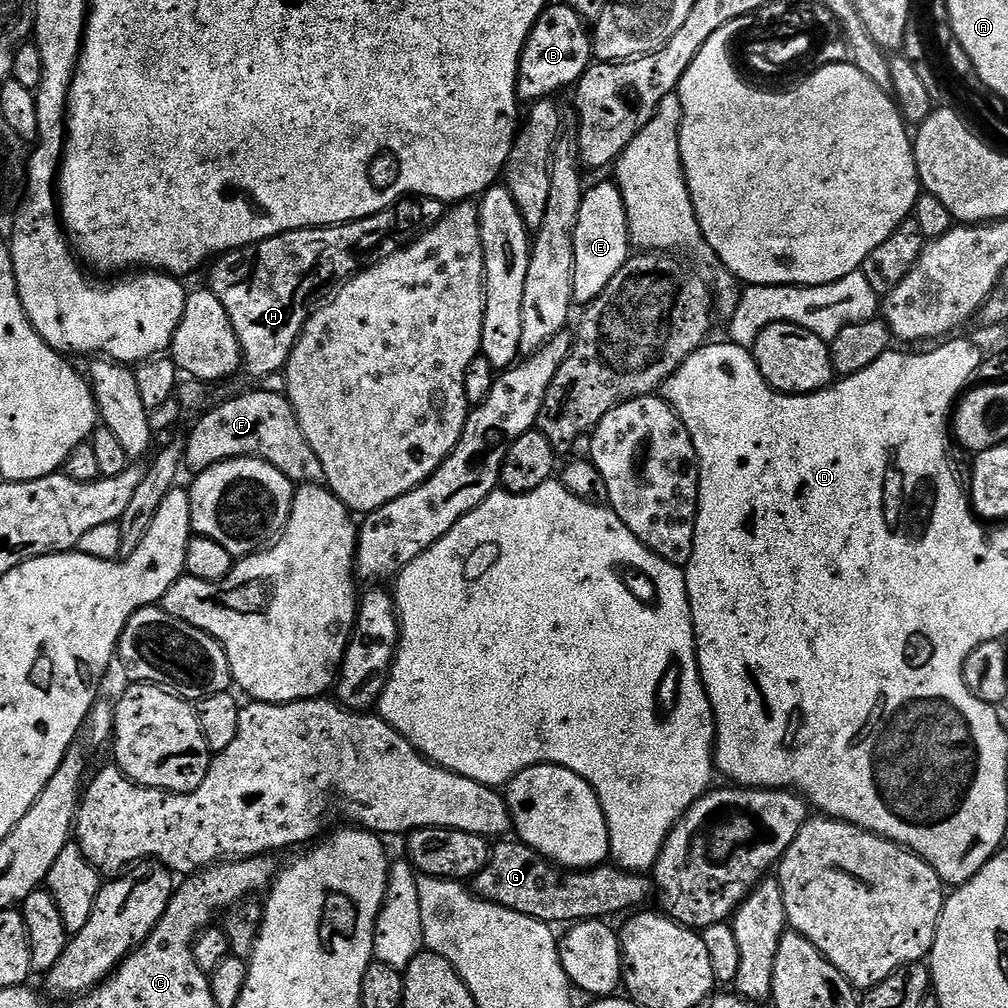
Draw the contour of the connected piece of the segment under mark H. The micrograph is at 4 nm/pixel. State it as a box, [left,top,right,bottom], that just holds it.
[210,198,445,378]

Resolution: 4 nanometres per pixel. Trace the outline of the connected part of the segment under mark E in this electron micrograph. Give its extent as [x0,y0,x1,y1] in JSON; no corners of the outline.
[572,183,630,305]

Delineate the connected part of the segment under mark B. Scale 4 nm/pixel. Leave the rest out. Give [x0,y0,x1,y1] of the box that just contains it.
[516,2,593,106]

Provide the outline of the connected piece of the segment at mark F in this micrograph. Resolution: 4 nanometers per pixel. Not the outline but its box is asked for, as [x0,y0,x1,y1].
[183,390,324,485]

